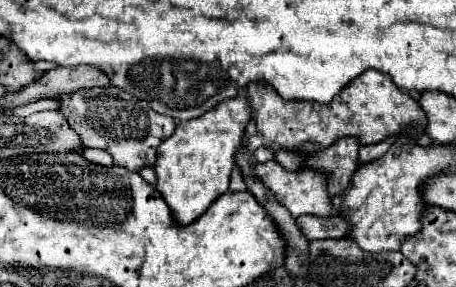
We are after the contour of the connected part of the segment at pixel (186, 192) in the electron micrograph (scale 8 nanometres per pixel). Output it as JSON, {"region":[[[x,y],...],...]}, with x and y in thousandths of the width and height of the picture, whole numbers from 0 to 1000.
{"region":[[[539,314],[500,341],[456,383],[447,404],[395,425],[377,474],[368,474],[346,523],[342,662],[368,704],[390,780],[421,780],[443,753],[461,711],[500,662],[504,606],[513,585],[518,523],[535,495],[535,453],[548,425],[548,369],[539,362]]]}

